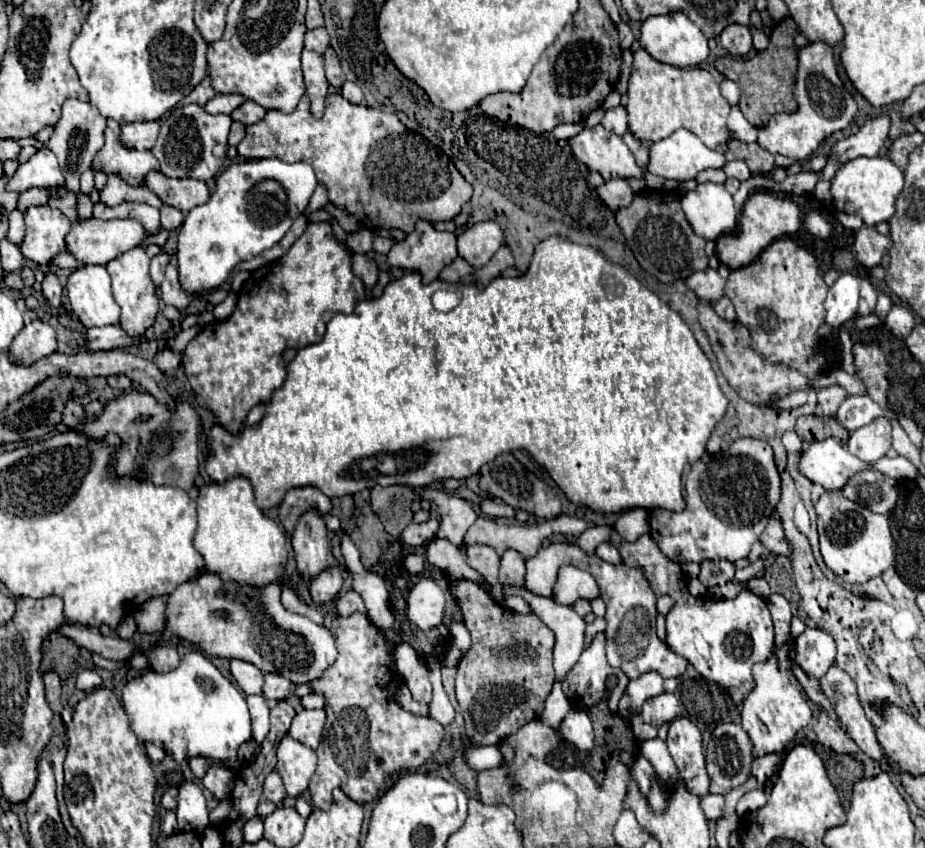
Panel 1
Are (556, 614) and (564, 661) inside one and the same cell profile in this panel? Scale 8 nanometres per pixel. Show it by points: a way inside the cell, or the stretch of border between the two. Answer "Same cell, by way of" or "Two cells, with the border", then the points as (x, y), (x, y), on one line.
Same cell, by way of (564, 636)

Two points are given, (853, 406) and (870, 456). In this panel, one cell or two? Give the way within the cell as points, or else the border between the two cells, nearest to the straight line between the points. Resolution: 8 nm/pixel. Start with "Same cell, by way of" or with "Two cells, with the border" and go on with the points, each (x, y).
Two cells, with the border (850, 432), (855, 431), (855, 429), (860, 429), (865, 425), (868, 425), (869, 423), (871, 423), (871, 421), (877, 419), (877, 417), (887, 416)

